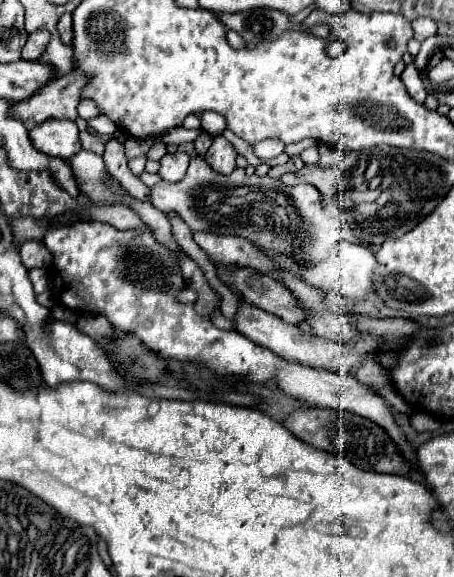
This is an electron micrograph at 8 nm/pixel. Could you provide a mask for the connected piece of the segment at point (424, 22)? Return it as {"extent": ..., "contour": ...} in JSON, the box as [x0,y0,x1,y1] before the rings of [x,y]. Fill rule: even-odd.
{"extent":[413,17,437,41],"contour":[[[419,17],[413,21],[413,27],[415,27],[415,39],[417,41],[425,41],[427,37],[435,35],[437,33],[437,25],[433,19],[429,17]]]}

